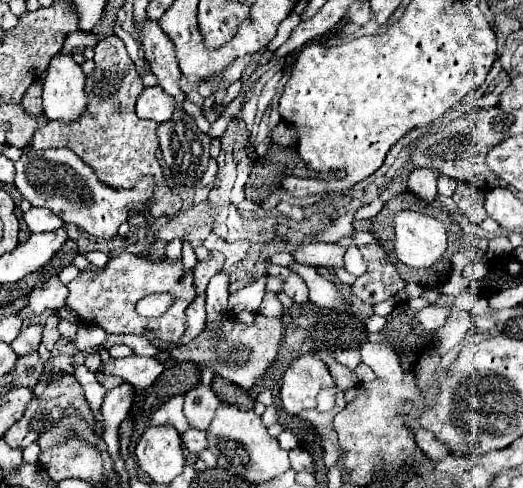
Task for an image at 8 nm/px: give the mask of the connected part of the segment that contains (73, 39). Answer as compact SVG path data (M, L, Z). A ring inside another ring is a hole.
M74 31L66 37L66 43L64 47L60 49L60 55L66 55L66 53L72 53L74 47L94 47L98 43L96 35L94 33L86 33L86 31Z

